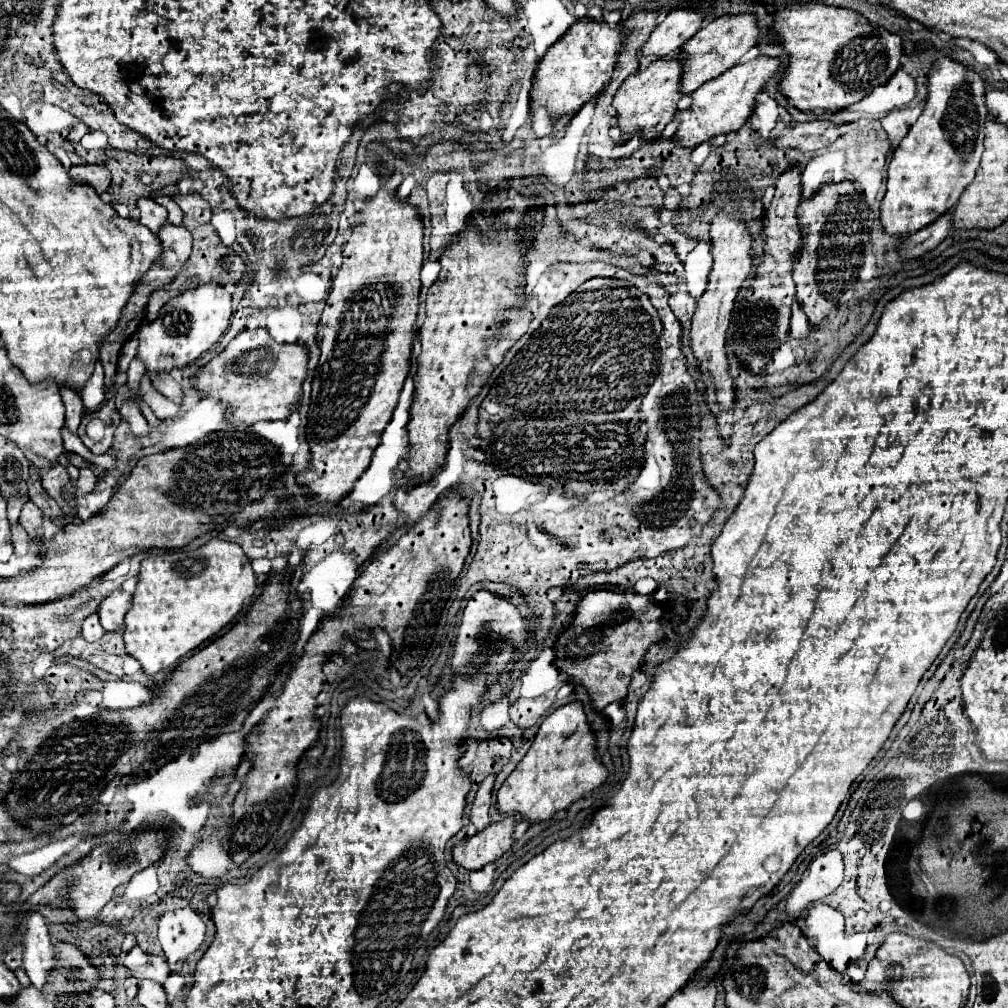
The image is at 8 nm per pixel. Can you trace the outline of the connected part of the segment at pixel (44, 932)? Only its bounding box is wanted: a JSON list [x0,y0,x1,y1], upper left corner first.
[23,912,57,988]

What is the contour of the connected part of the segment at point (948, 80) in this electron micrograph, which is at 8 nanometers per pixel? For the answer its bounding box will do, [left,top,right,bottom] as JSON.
[881,58,987,236]

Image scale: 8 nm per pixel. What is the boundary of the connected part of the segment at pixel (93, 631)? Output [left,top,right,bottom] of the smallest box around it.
[83,614,105,642]

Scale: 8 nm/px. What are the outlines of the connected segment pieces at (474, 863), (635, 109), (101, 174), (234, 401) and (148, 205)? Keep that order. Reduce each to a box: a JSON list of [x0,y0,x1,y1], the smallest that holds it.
[[453,816,515,870],[613,50,685,140],[69,164,111,194],[191,328,309,426],[137,198,167,234]]

